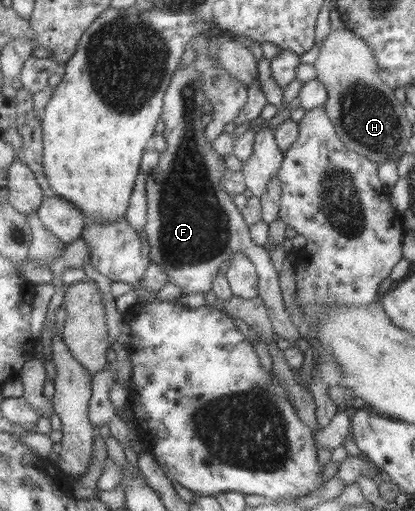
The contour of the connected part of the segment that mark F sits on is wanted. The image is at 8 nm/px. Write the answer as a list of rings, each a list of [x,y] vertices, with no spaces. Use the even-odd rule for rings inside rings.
[[[194,63],[183,64],[172,78],[172,82],[166,92],[163,106],[165,130],[162,133],[167,142],[167,149],[160,155],[159,162],[147,177],[146,189],[148,189],[148,224],[145,232],[152,244],[152,263],[160,264],[166,274],[170,276],[170,282],[176,284],[182,295],[194,294],[194,292],[210,292],[214,287],[214,280],[220,272],[220,264],[226,262],[236,253],[242,252],[250,260],[254,261],[260,280],[260,297],[268,310],[268,316],[273,324],[275,335],[280,336],[290,343],[292,348],[298,347],[298,340],[302,338],[298,326],[292,322],[284,292],[280,290],[280,274],[276,267],[272,266],[272,257],[267,247],[260,246],[251,237],[251,226],[240,213],[241,209],[234,204],[233,196],[224,188],[223,176],[226,174],[227,163],[213,147],[213,143],[207,138],[207,125],[202,122],[204,118],[204,104],[208,102],[204,94],[202,76],[196,70]]]

